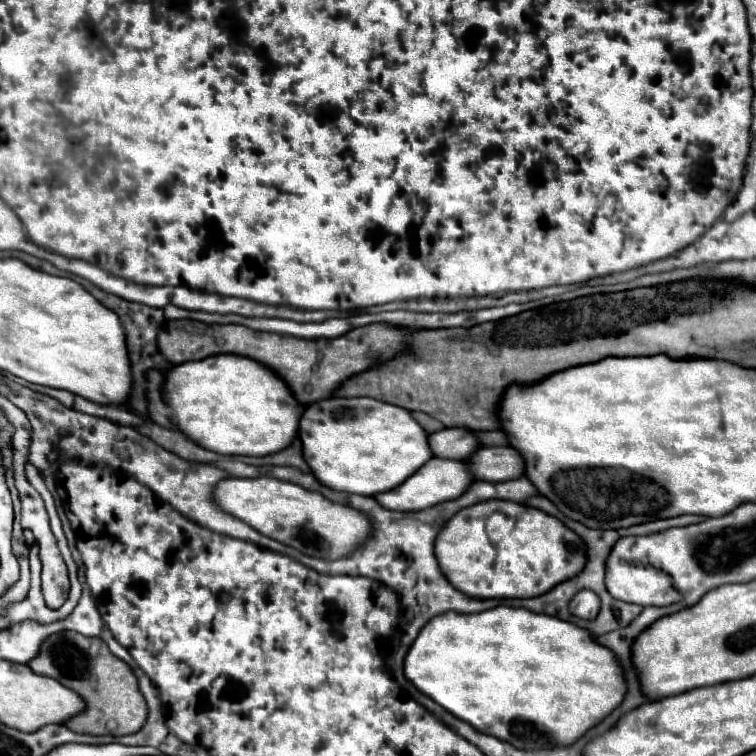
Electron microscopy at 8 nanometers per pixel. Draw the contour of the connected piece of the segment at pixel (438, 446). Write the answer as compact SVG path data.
M444 428L434 432L430 434L428 444L438 458L468 458L478 448L474 434L464 428Z

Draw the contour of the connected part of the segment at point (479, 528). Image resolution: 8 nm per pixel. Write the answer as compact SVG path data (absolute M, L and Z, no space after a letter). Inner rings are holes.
M488 500L462 508L442 526L434 540L434 556L438 558L438 566L446 580L470 598L532 598L574 578L584 568L586 546L560 520L542 510L526 508L518 502Z

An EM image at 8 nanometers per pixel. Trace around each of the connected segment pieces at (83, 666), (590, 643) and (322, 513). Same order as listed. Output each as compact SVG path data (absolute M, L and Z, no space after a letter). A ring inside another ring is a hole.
M62 630L42 642L38 656L32 658L28 666L38 674L56 678L64 686L78 692L80 698L84 698L86 708L80 714L72 716L66 722L66 728L94 736L126 736L142 728L146 720L146 700L138 688L136 676L130 666L116 658L100 638L86 638L78 632Z
M496 606L478 614L450 612L434 616L410 646L404 658L404 676L450 714L524 750L574 744L610 714L626 692L622 670L612 650L596 644L586 630L554 616L510 606Z
M224 478L212 492L214 504L226 514L246 522L260 534L296 548L302 554L336 560L356 546L370 534L368 518L342 504L328 502L322 494L304 490L296 484L282 482L276 478Z

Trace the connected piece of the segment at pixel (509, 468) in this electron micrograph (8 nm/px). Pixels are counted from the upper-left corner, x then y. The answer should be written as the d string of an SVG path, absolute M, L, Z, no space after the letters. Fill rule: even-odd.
M510 446L482 448L466 462L470 462L470 474L476 482L506 482L520 478L524 472L520 454Z

